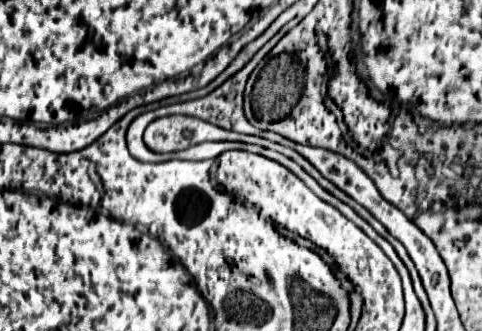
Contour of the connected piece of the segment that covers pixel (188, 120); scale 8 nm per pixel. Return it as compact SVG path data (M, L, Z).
M165 116L165 118L153 120L145 128L143 140L147 148L153 152L177 152L177 150L185 150L193 144L201 144L207 140L243 142L243 134L227 132L219 126L213 126L193 116Z

